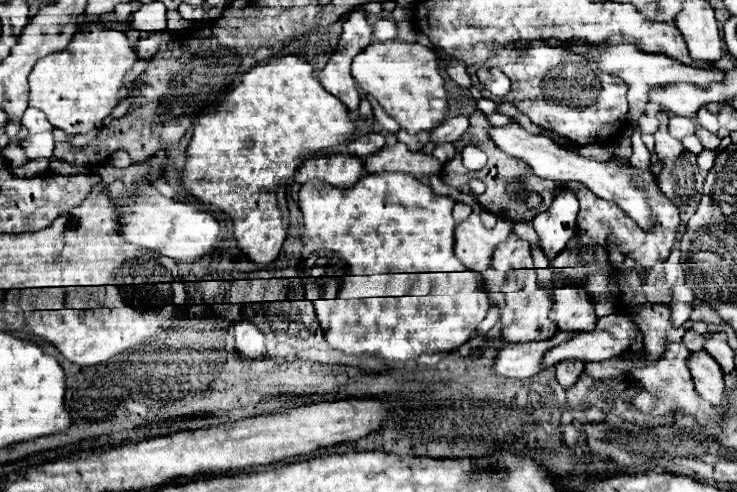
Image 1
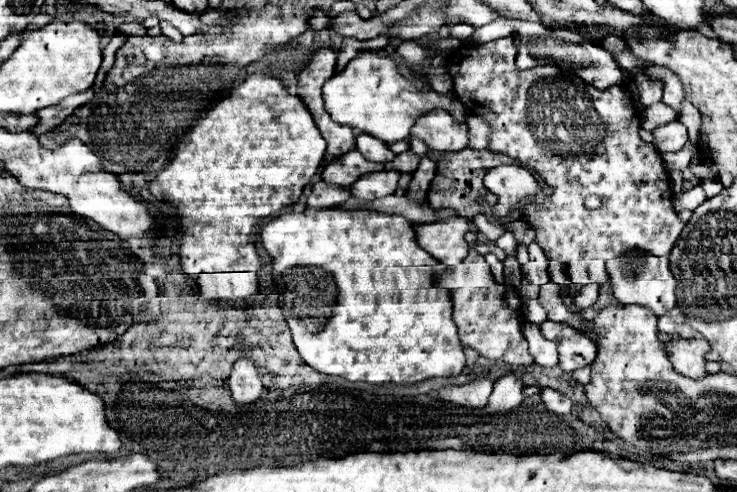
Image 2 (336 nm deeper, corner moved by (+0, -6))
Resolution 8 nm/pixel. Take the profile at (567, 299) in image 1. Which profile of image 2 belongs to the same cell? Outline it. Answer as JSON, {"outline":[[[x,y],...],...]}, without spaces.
{"outline":[[[546,320],[542,326],[542,336],[546,340],[556,342],[558,346],[558,366],[564,372],[574,372],[580,366],[588,366],[596,358],[596,344],[584,336],[580,330],[568,326],[568,324],[558,324]]]}

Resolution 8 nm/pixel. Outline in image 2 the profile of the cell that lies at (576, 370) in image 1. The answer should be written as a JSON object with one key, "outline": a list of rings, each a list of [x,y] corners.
{"outline":[[[542,388],[540,396],[542,396],[544,406],[550,412],[554,412],[554,414],[570,414],[572,402],[570,402],[568,396],[564,396],[564,394],[560,394],[558,390],[552,390],[552,388]]]}

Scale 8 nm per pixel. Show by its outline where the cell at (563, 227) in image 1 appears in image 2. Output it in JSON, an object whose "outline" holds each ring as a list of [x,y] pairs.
{"outline":[[[536,242],[530,244],[528,252],[530,252],[530,260],[528,260],[528,264],[522,266],[522,272],[530,280],[530,284],[542,286],[542,284],[546,284],[550,280],[548,278],[548,258],[546,258],[544,250]]]}

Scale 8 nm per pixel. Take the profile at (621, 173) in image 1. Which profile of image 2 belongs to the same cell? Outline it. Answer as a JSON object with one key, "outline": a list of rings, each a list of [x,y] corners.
{"outline":[[[430,110],[422,114],[412,126],[410,136],[420,138],[430,150],[438,152],[458,152],[468,146],[466,124],[454,120],[446,110]]]}

